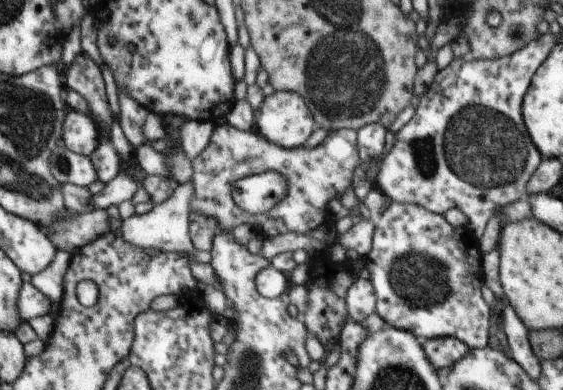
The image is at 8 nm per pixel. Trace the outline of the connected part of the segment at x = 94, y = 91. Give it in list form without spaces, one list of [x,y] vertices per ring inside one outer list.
[[[82,51],[66,73],[65,88],[78,91],[89,104],[90,113],[106,133],[110,135],[113,123],[112,109],[104,84],[104,77],[98,65]]]

